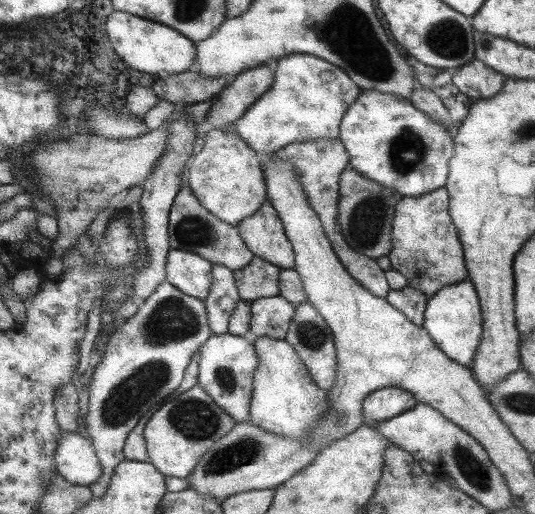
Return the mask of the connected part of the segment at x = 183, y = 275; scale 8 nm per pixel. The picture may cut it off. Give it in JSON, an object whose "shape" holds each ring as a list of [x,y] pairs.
{"shape":[[[170,249],[166,259],[166,280],[179,291],[205,300],[214,283],[214,264],[195,252]]]}

